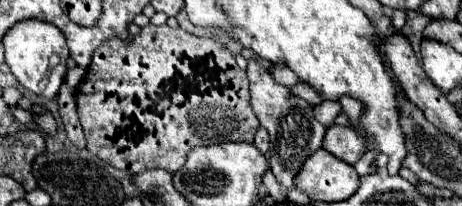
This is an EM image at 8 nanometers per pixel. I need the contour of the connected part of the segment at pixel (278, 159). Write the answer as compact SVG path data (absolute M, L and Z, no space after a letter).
M248 59L248 79L250 79L250 103L252 109L260 121L262 127L270 133L270 151L266 153L272 173L276 179L292 189L292 179L300 171L302 163L322 147L322 137L326 133L326 127L316 121L314 109L310 103L306 103L302 97L294 95L288 87L276 83L268 69L260 65L256 59Z

